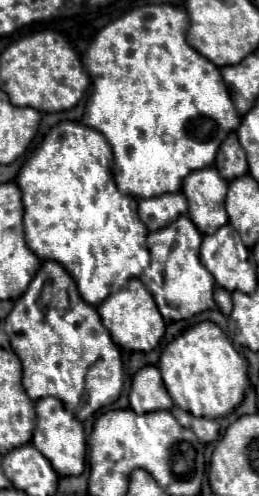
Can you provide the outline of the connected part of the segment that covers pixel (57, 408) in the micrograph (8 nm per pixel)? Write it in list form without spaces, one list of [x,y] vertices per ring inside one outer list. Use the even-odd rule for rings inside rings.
[[[53,396],[37,400],[35,410],[37,410],[37,426],[31,442],[35,444],[35,448],[39,448],[39,452],[43,452],[43,456],[47,456],[47,460],[51,460],[51,464],[55,464],[55,472],[59,472],[59,476],[79,476],[85,470],[85,456],[87,456],[83,424],[71,414],[71,410],[63,406],[59,398]]]

